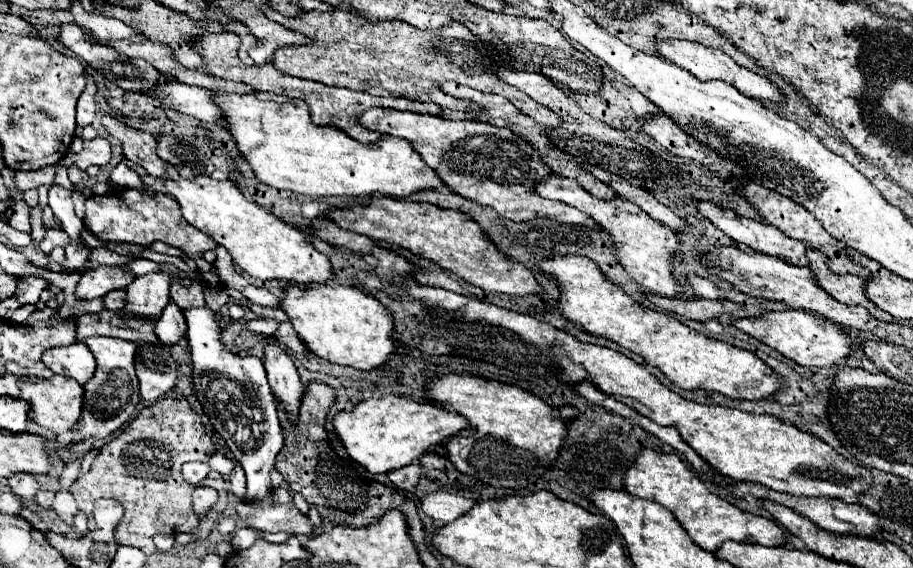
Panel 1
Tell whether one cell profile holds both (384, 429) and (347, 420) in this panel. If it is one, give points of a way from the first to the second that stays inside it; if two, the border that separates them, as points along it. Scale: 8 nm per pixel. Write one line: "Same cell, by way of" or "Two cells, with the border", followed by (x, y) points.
Same cell, by way of (349, 433)

